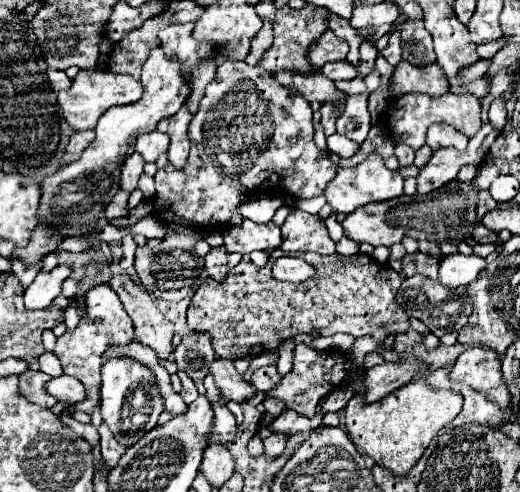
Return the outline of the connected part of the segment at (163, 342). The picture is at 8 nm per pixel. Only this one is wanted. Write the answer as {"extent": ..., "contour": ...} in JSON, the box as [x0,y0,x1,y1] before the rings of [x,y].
{"extent":[110,276,174,360],"contour":[[[112,276],[110,288],[118,294],[124,310],[134,322],[134,340],[150,346],[158,360],[168,360],[172,352],[174,328],[156,308],[150,294],[128,276]]]}

